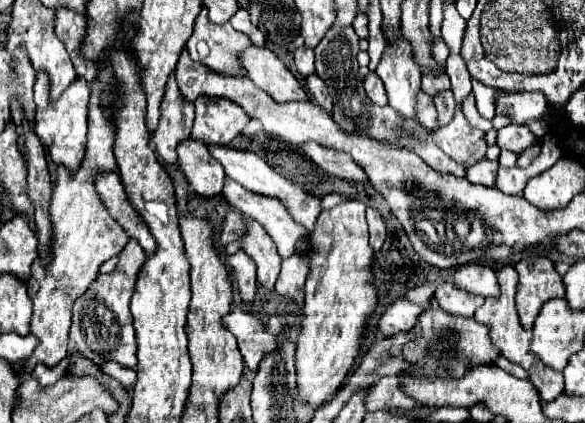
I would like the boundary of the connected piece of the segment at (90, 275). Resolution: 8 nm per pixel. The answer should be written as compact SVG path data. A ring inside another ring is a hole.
M110 67L102 69L98 73L98 81L90 85L92 95L90 95L90 115L88 115L88 141L86 141L86 155L82 159L80 169L70 177L66 169L57 169L56 183L53 188L49 213L52 221L52 239L50 239L50 263L42 263L42 257L36 259L32 265L32 275L28 279L28 295L34 303L34 313L32 313L32 329L30 335L38 339L38 347L26 359L22 365L22 371L18 373L20 379L30 375L30 371L38 365L44 363L48 367L58 365L62 357L68 355L68 333L70 333L70 319L72 319L72 305L74 301L88 289L88 285L94 281L98 275L100 265L118 255L124 245L128 243L126 231L108 215L106 207L102 205L100 197L94 191L94 173L98 169L104 171L116 171L114 155L112 155L112 145L114 145L114 129L108 111L102 109L100 105L100 95L106 87L110 87Z

